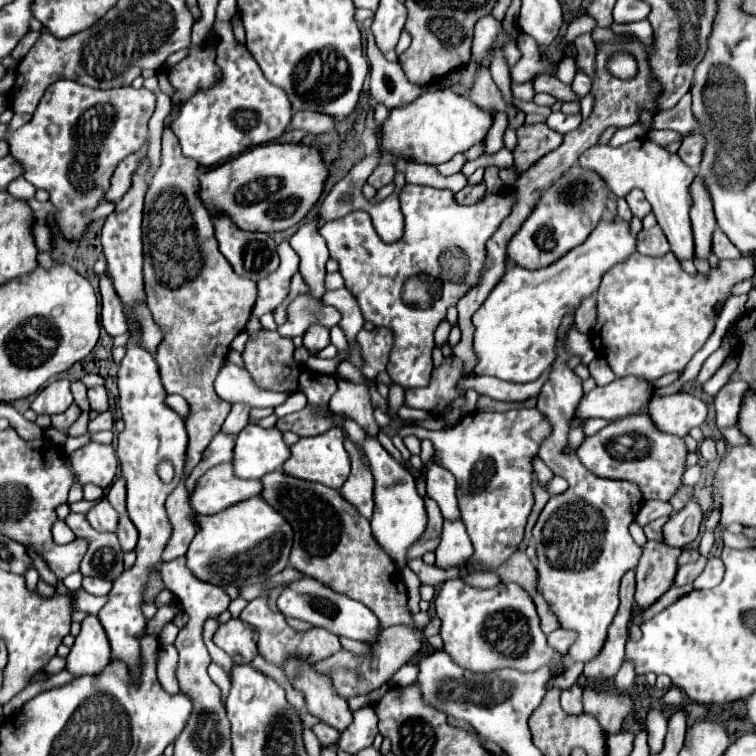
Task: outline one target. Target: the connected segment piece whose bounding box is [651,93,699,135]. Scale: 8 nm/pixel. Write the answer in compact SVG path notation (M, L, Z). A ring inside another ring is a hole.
M691 93L683 95L683 99L673 109L657 113L653 117L651 129L673 129L673 131L679 131L683 135L697 131L699 121L695 119L695 115L691 111Z

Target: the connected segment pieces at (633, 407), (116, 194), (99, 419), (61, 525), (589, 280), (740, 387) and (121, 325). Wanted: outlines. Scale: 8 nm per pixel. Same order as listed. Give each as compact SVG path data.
M623 377L615 379L605 387L595 387L591 393L583 395L579 403L579 419L603 417L603 419L621 419L627 415L637 413L639 409L647 407L653 399L655 387L639 377Z
M141 149L141 151L137 151L131 154L131 157L125 157L119 165L117 165L117 169L115 169L115 173L113 173L113 177L111 177L111 187L109 187L109 191L105 193L105 201L111 201L111 203L117 203L125 193L127 193L127 189L131 187L131 173L135 171L135 165L140 163L142 157L146 155L146 151Z
M109 411L99 413L95 419L89 421L89 433L97 433L97 431L109 431L113 429L113 415Z
M57 521L52 527L52 536L55 539L55 543L67 543L67 541L73 541L75 535L71 533L71 529L65 525L65 521Z
M603 219L595 231L587 237L585 243L577 245L569 253L565 253L561 259L551 263L543 269L523 269L519 265L511 265L499 285L491 291L483 307L473 315L475 325L475 341L473 349L479 357L479 363L475 367L477 375L489 375L497 379L505 379L511 383L529 383L539 379L539 375L549 369L555 361L555 345L557 345L557 329L565 315L573 315L575 309L581 305L581 301L589 295L593 295L601 283L601 277L615 265L627 261L637 251L637 235L631 231L627 221L619 219Z
M729 381L713 397L719 429L729 427L729 425L737 425L737 413L741 409L741 399L743 399L745 389L747 389L747 383L743 383L743 381Z
M107 273L101 275L99 289L101 289L101 323L103 323L105 331L111 337L123 335L127 331L127 319L125 319L119 295L115 293Z

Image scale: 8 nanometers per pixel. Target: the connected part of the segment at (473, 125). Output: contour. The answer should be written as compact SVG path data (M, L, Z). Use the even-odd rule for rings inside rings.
M441 91L425 93L411 105L403 105L391 111L387 125L381 129L381 145L387 153L399 159L413 159L417 163L439 165L449 161L457 153L469 151L481 143L493 125L493 115L479 109L469 97Z

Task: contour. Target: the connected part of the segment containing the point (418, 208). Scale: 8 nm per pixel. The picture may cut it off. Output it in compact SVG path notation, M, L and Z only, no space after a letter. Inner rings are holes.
M405 185L399 193L401 211L405 215L405 235L397 243L383 243L373 227L367 211L353 211L343 219L321 227L329 253L339 261L345 287L357 299L363 319L375 327L387 327L393 333L393 349L387 373L393 383L403 389L427 387L433 371L433 333L445 319L447 309L477 285L485 265L485 243L497 231L501 221L509 217L515 197L501 191L485 195L475 205L459 205L449 189L423 185ZM413 275L429 275L431 303L427 309L407 305L403 301L403 285Z

